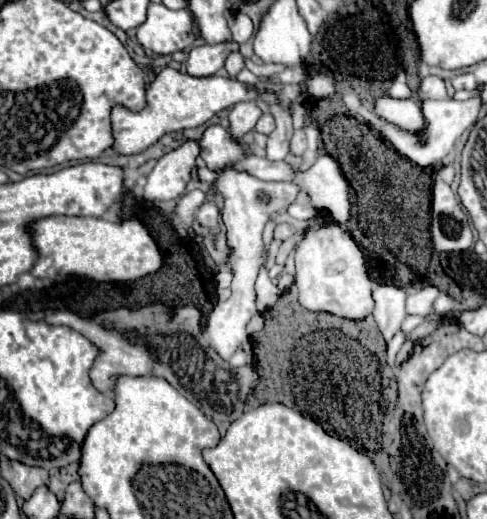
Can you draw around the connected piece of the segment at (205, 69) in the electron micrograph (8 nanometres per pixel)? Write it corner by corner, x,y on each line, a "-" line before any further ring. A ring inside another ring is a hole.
229,40
225,44
203,44
195,46
187,58
187,74
191,76
211,76
225,64
229,52
237,52
239,44

